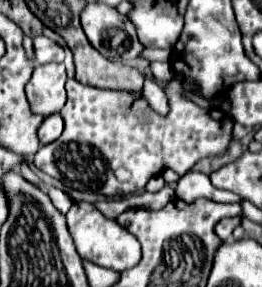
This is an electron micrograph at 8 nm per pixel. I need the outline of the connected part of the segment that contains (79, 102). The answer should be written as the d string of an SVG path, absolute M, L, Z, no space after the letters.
M75 78L67 80L67 104L61 110L61 116L65 120L65 130L59 140L39 148L37 156L33 158L35 166L45 174L61 180L65 186L81 192L127 196L145 190L149 178L161 172L163 168L173 168L179 176L183 176L187 170L193 168L197 160L205 156L221 156L221 152L225 152L225 148L229 146L231 130L233 130L233 120L229 120L229 114L217 108L199 108L191 100L185 100L181 82L177 80L171 80L165 92L169 96L171 114L163 118L153 110L149 110L143 96L85 86Z

